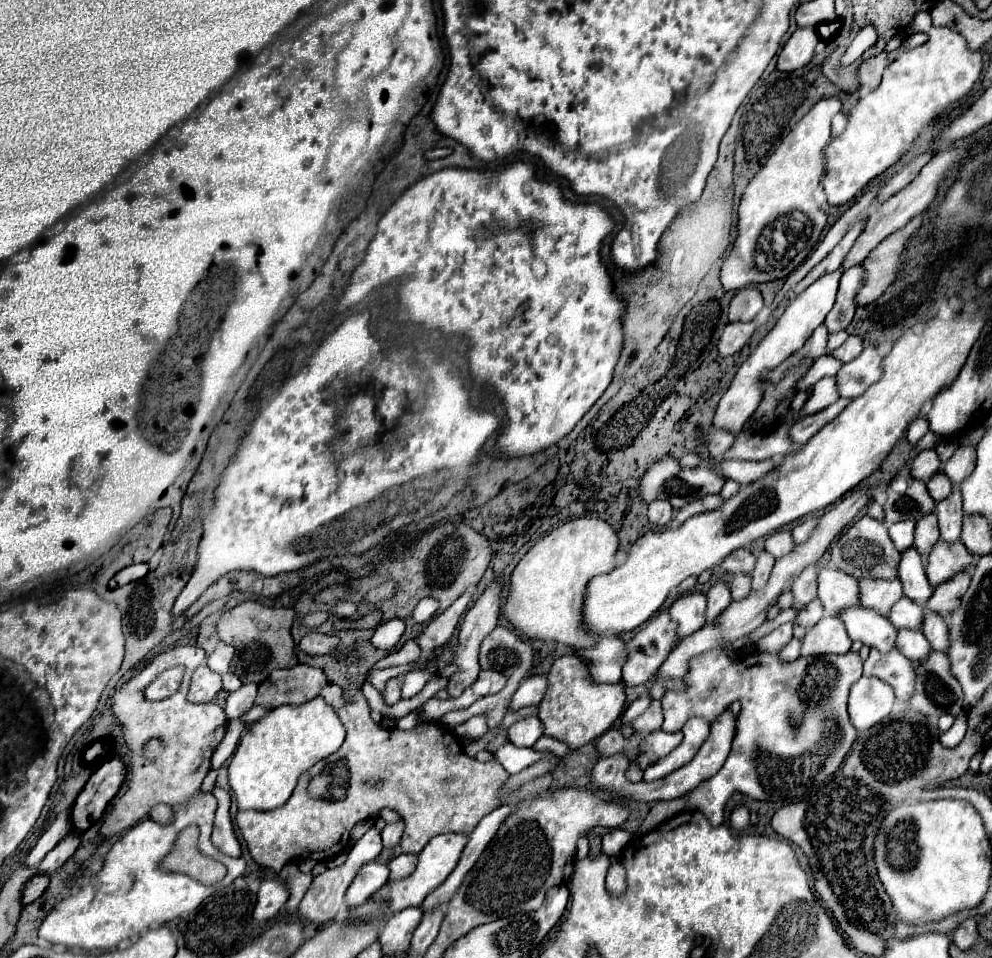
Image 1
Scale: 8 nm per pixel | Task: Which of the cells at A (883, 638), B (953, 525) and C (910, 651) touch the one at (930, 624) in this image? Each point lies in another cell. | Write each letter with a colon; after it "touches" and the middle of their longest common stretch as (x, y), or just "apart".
A: apart
B: apart
C: touches (927, 640)

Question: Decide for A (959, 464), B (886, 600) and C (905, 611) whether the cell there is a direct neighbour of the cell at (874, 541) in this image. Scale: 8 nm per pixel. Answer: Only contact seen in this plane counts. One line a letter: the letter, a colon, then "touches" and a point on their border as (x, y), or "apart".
A: apart
B: touches (877, 579)
C: apart

